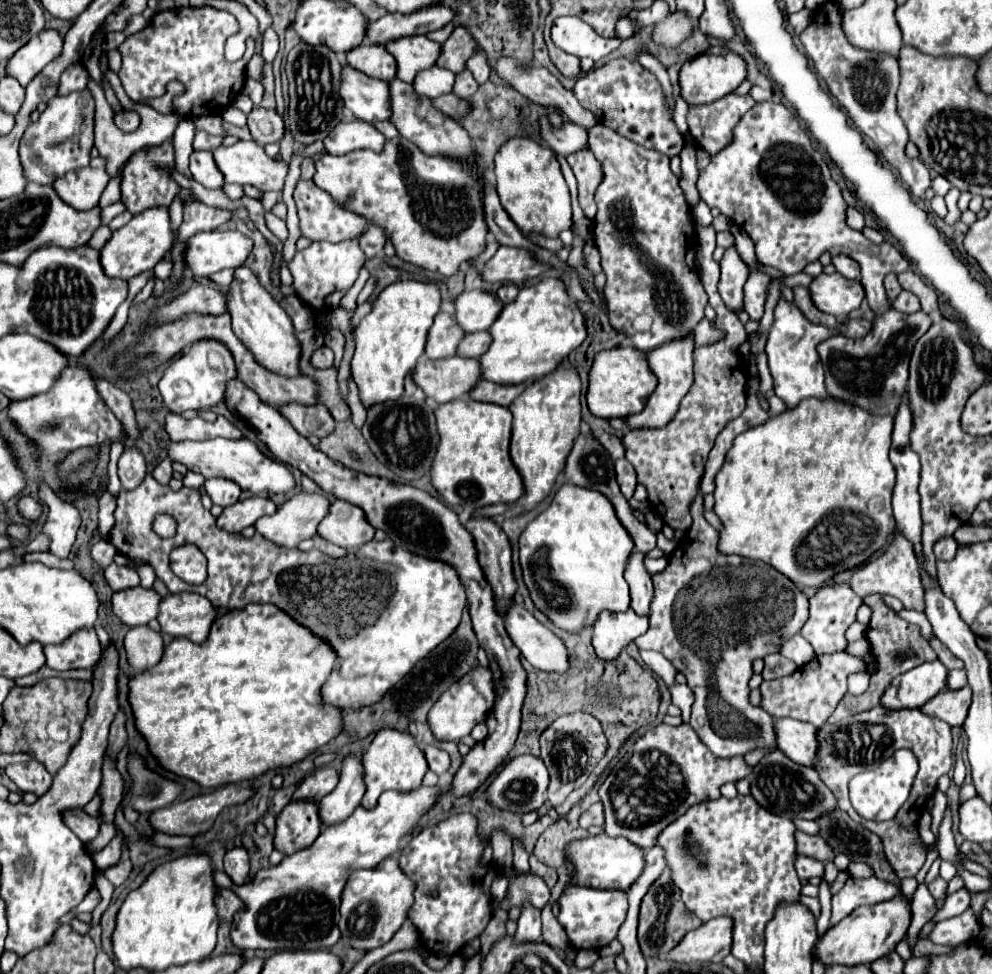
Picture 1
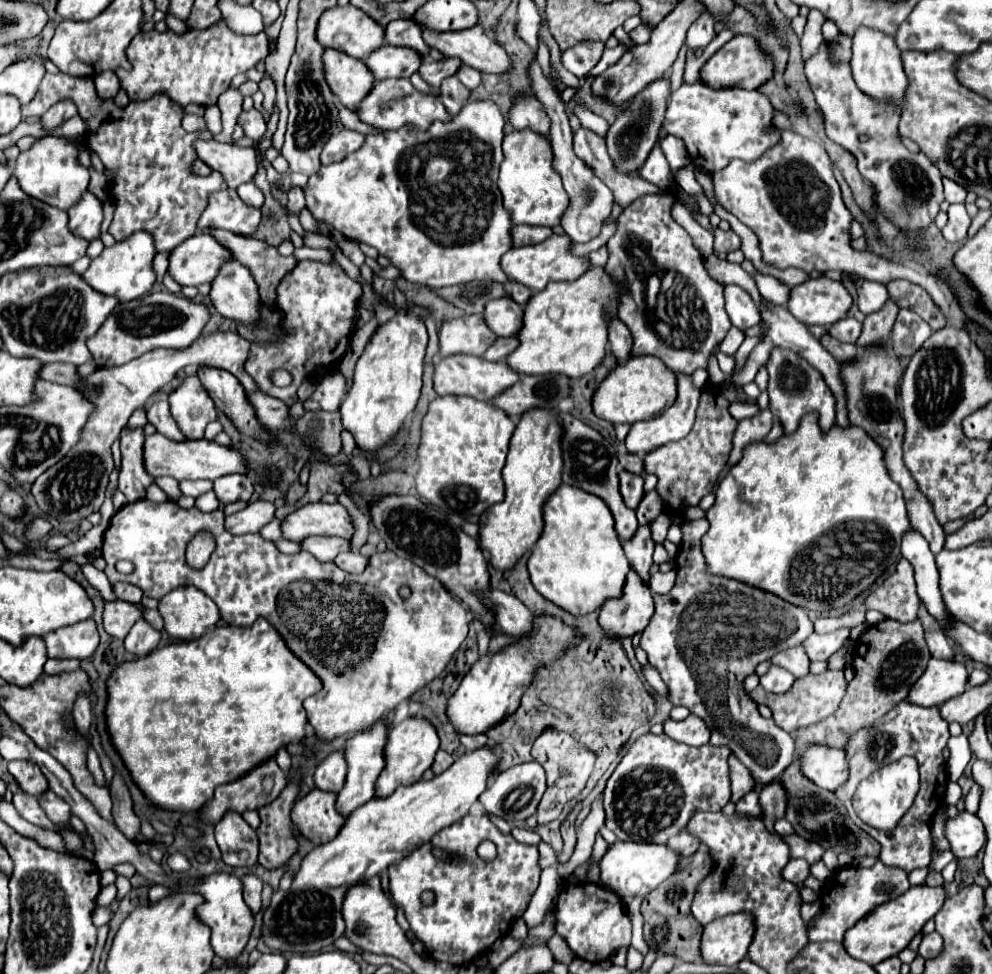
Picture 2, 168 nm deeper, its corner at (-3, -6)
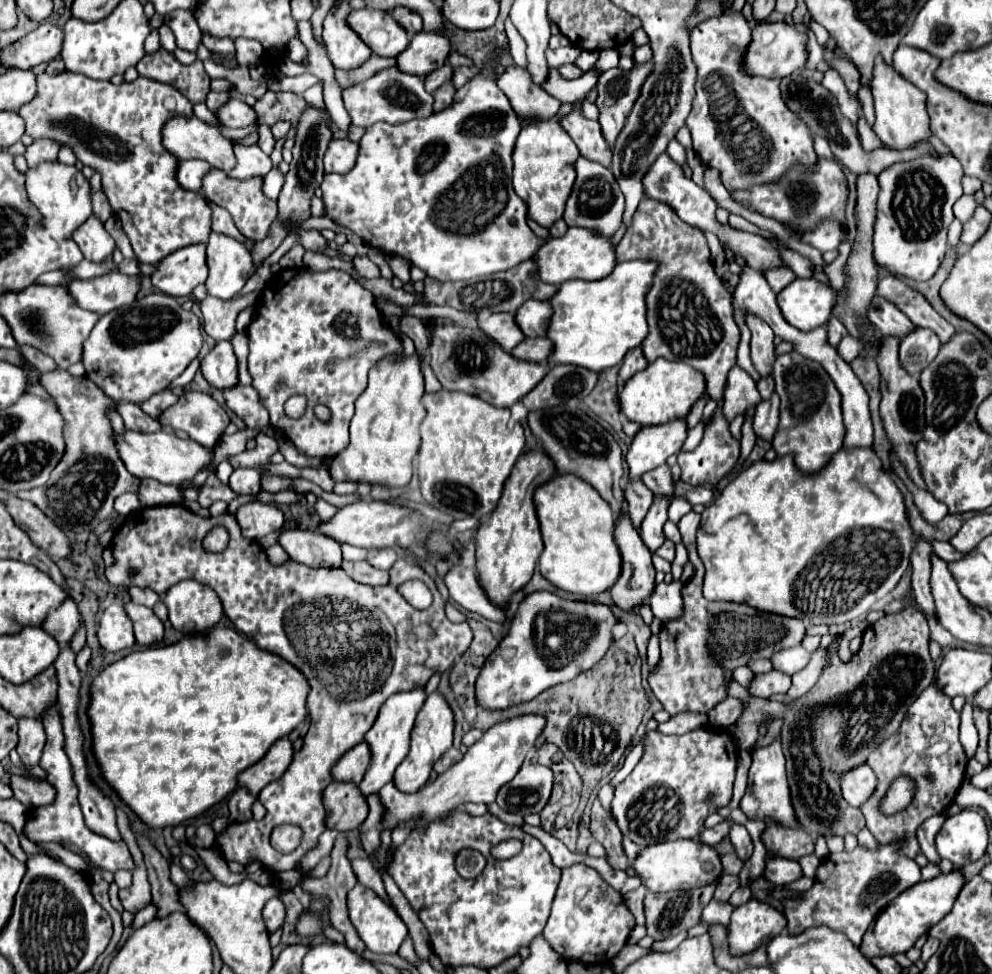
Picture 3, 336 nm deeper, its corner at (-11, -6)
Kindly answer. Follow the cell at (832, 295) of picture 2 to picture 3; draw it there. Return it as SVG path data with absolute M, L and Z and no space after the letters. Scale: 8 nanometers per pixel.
M795 278L787 288L777 294L783 318L799 328L813 330L825 326L837 302L837 290L817 278Z

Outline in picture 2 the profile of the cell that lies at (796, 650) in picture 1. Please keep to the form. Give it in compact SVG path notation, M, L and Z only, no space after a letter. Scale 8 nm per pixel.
M797 646L797 648L789 648L789 650L783 650L783 652L775 654L775 656L771 658L771 664L783 666L783 668L789 670L795 678L801 678L801 676L807 676L807 674L809 674L809 664L811 664L811 660L807 658L803 646Z

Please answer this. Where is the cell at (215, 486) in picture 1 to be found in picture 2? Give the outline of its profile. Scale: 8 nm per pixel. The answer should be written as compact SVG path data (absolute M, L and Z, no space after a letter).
M227 474L221 476L213 482L213 490L217 494L217 500L221 504L231 504L231 502L247 502L253 494L253 482L245 474Z

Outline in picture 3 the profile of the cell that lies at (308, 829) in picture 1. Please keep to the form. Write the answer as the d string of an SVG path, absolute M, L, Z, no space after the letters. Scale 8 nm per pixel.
M331 782L323 790L325 826L337 832L353 832L367 818L367 802L355 784Z

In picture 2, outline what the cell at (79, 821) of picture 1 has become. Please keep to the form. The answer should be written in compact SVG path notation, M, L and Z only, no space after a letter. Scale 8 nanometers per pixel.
M51 790L43 792L39 796L39 804L53 824L55 822L69 822L69 814L71 814L69 804L63 802L63 798L59 798L55 792L51 792Z

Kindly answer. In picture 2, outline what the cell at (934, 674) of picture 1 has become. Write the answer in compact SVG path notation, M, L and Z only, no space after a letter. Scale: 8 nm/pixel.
M931 658L927 670L911 688L907 700L921 706L941 706L943 702L963 694L967 678L969 672L963 662Z

